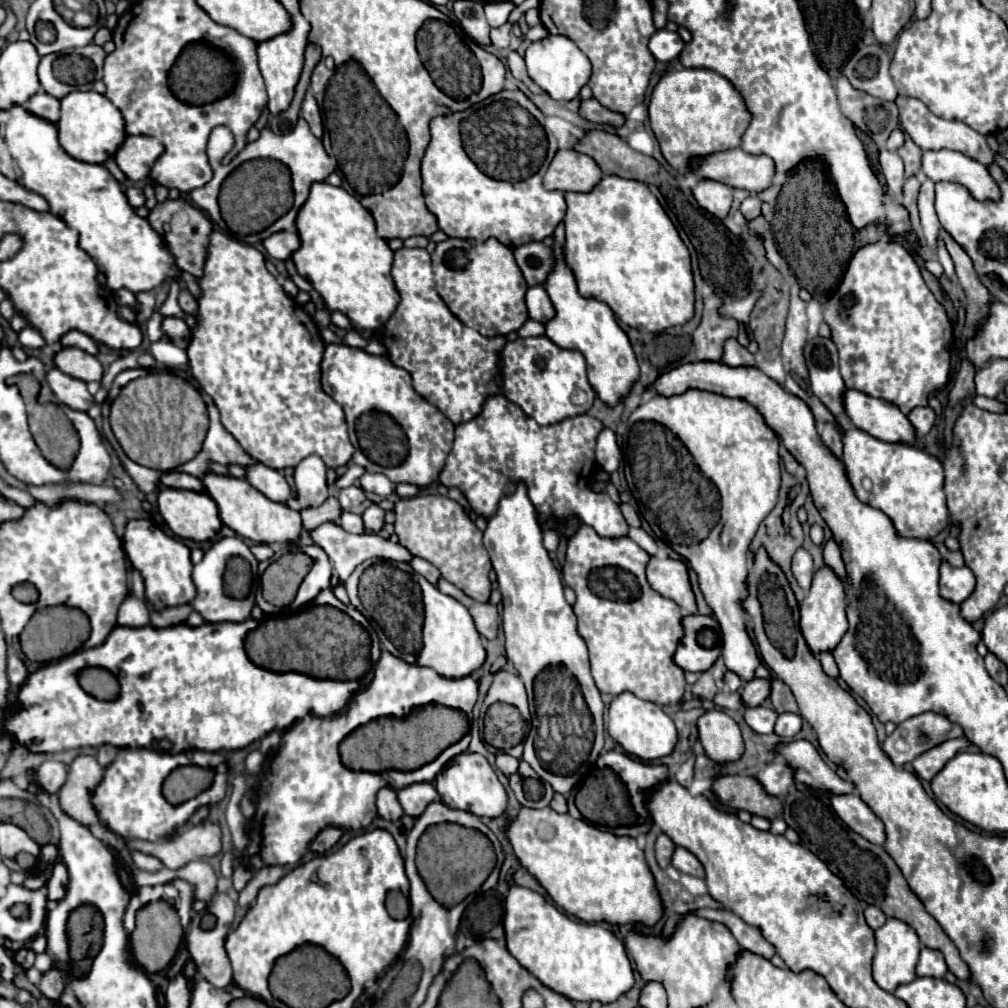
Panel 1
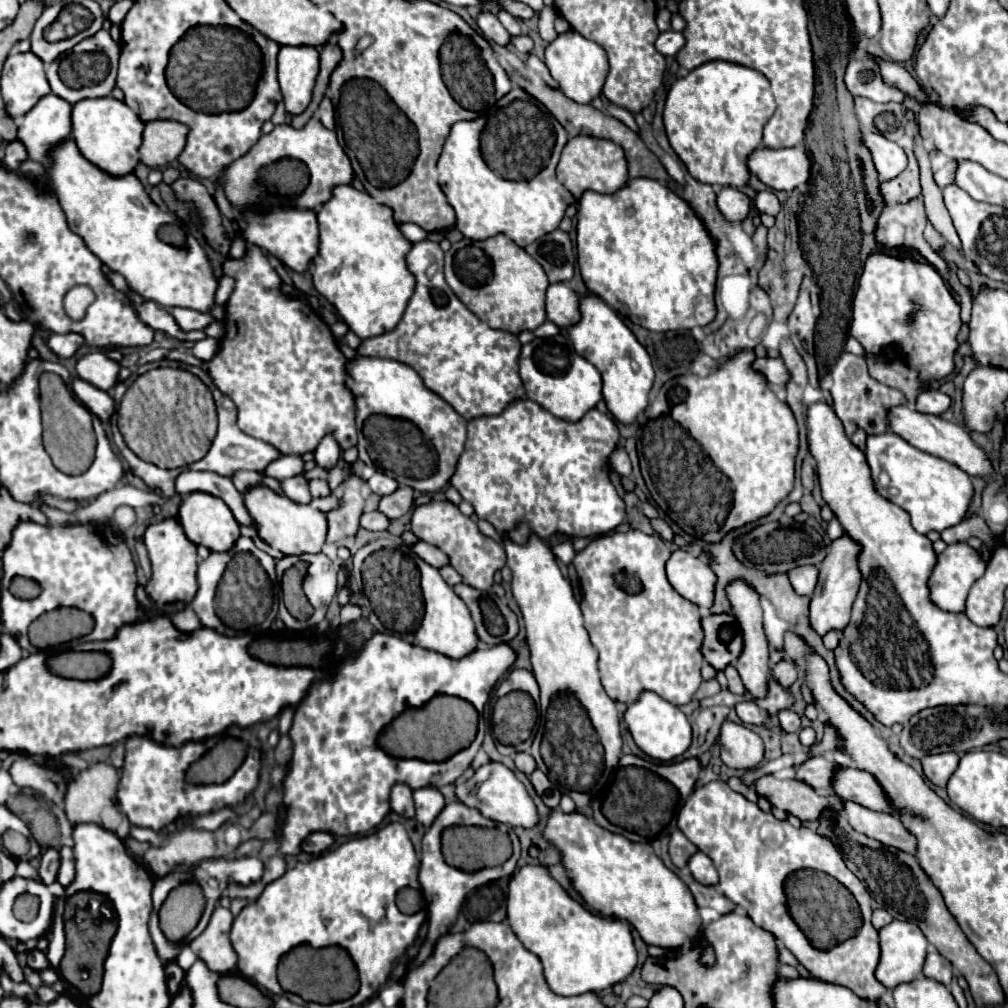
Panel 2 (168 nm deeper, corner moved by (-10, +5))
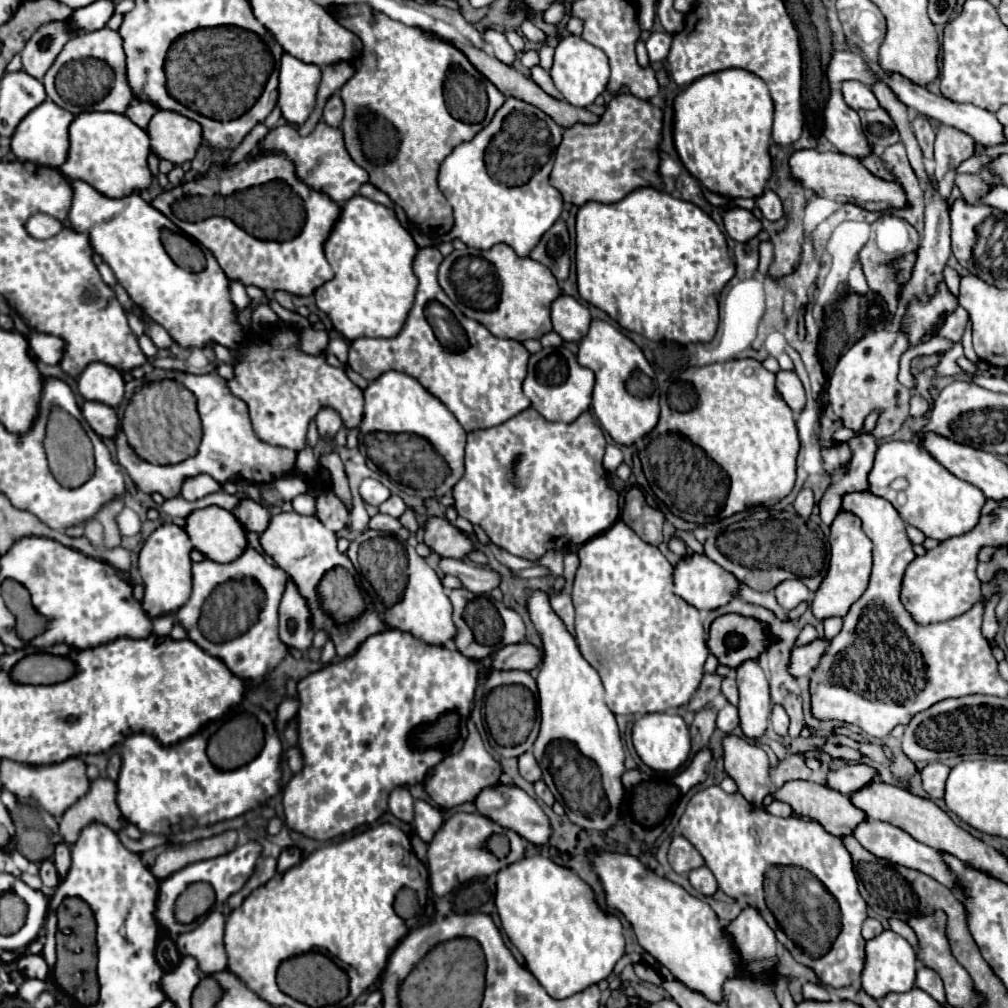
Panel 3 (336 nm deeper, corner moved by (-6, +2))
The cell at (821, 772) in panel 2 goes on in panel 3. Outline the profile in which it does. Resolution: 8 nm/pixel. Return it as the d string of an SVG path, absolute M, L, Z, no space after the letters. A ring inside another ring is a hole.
M857 763L857 765L843 765L837 771L829 771L825 777L825 783L831 789L837 789L845 795L853 795L859 789L867 787L871 781L875 781L879 775L873 767L865 765L865 763Z

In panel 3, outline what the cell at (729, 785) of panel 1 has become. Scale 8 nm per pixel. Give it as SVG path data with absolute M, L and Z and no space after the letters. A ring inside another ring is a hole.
M789 781L781 789L777 789L773 793L773 797L777 801L789 803L797 815L803 815L803 817L809 817L809 819L821 823L825 827L825 831L829 831L831 835L837 835L837 837L851 835L859 823L869 819L865 811L853 807L849 795L843 795L835 789L829 789L827 785L819 785L819 783L811 783L811 781ZM853 821L855 821L855 825L853 825Z

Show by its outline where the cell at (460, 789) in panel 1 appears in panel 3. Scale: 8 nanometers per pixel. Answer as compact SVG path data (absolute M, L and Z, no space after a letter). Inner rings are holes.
M499 785L499 787L489 787L485 791L479 793L479 797L475 799L475 807L481 815L493 819L495 823L499 823L505 829L511 829L515 833L519 833L523 839L527 839L533 845L545 845L551 837L551 823L549 817L545 815L545 811L539 807L539 803L535 799L531 799L523 789L519 787L509 787L509 785Z

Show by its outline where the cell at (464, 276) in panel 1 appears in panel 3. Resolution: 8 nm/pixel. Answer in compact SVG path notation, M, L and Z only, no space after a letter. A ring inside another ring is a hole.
M503 243L487 251L469 247L453 251L439 265L437 281L465 317L485 325L495 337L515 341L541 339L553 331L551 303L563 295L559 281L545 265L529 257L519 257Z

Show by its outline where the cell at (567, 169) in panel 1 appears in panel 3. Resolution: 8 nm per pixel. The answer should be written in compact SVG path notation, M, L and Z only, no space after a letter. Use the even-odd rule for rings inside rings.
M617 93L597 123L575 123L563 131L563 141L551 171L551 185L559 189L567 203L577 207L589 201L617 203L641 187L663 189L659 175L661 133L663 111L659 107L631 93Z

